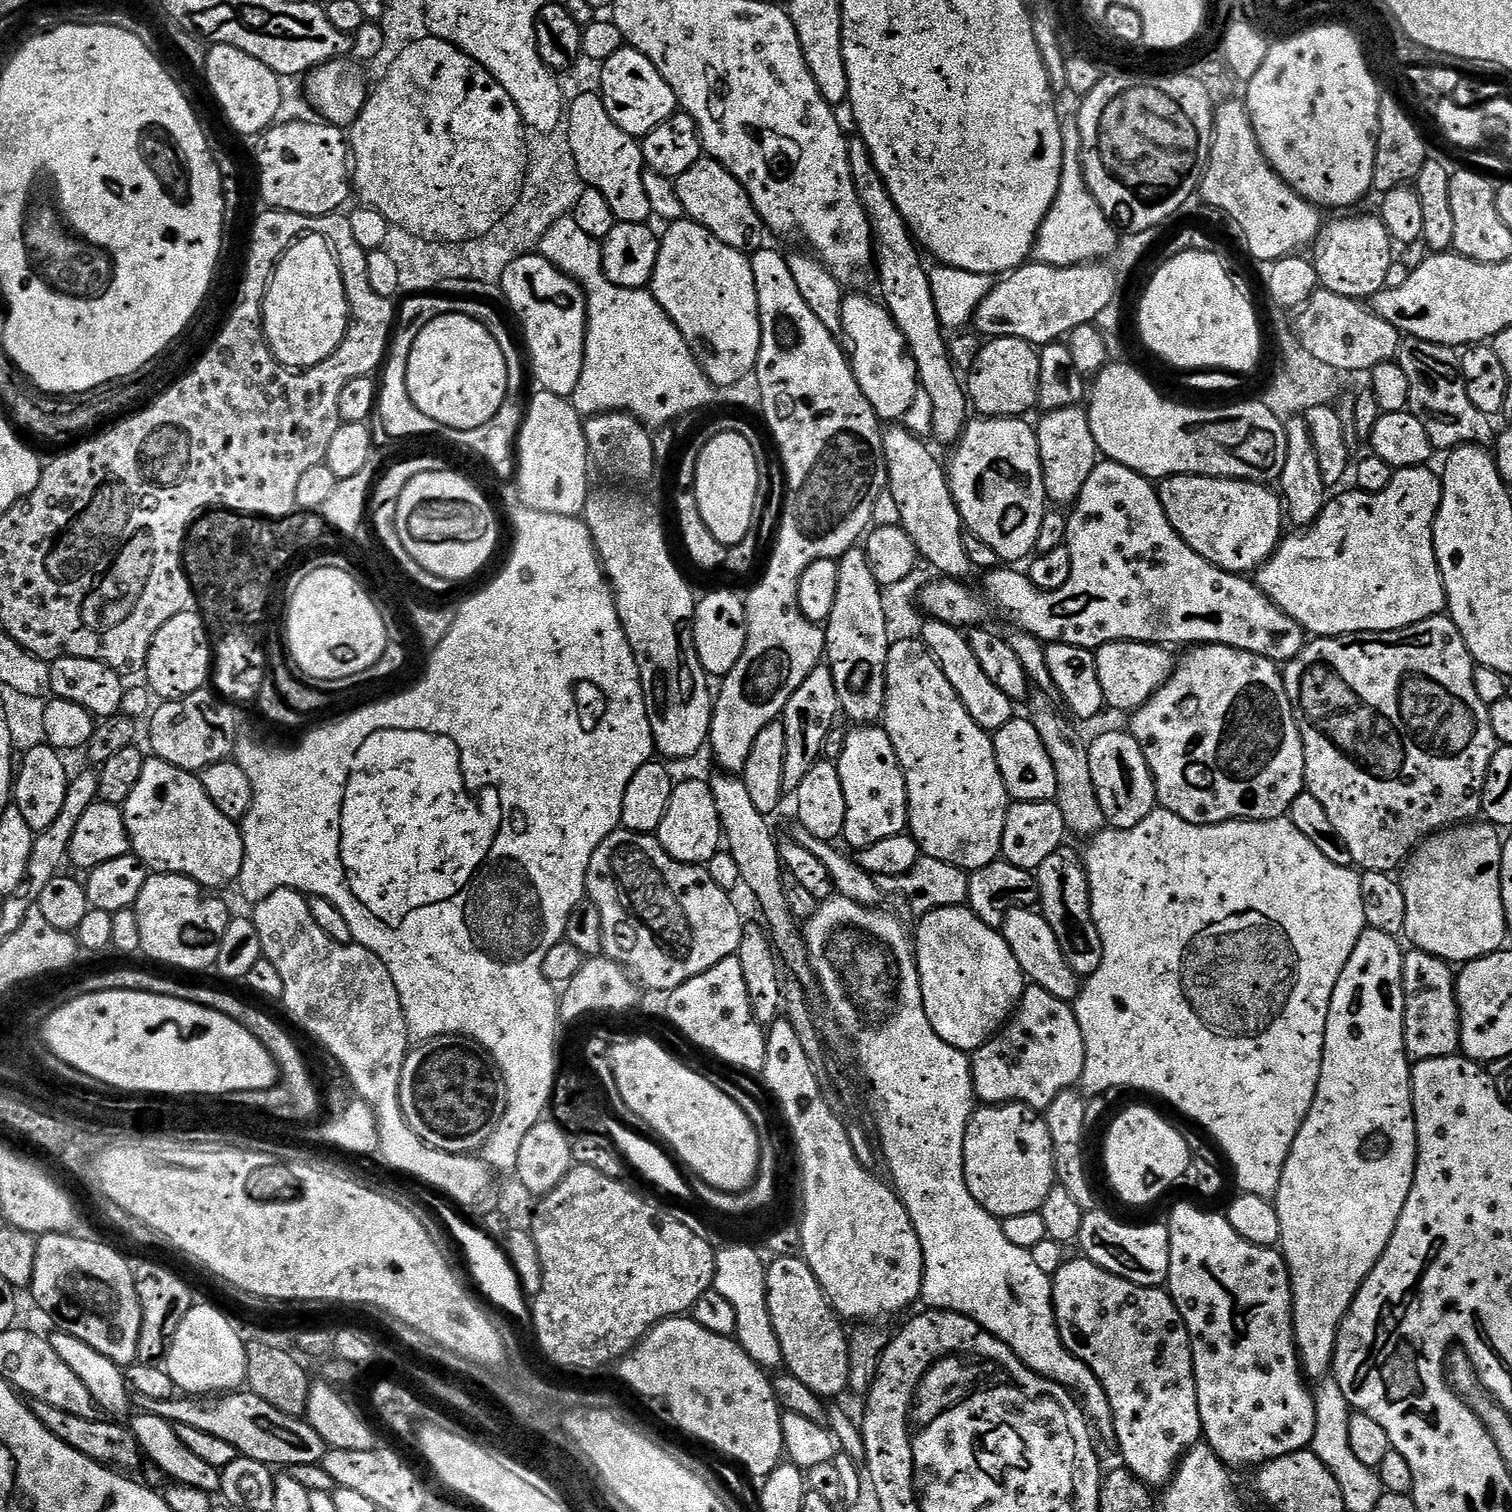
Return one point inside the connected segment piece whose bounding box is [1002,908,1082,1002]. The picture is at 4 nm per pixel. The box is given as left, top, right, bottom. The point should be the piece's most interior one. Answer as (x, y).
(1026, 931)

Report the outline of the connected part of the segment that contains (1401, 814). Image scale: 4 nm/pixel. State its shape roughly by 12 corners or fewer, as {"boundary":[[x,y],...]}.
{"boundary":[[1447,614],[1283,665],[1305,789],[1395,873],[1498,741]]}

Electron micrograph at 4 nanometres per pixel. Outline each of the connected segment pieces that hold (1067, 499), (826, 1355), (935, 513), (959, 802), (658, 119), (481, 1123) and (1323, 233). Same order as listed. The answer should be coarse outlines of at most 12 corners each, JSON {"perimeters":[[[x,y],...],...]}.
{"perimeters":[[[1083,407],[1036,424],[1047,496],[1075,503],[1099,463]],[[799,1255],[766,1271],[783,1367],[847,1393],[850,1336]],[[884,428],[887,491],[919,559],[973,573],[948,473],[923,439]],[[917,638],[889,643],[882,727],[921,853],[1001,859],[993,737]],[[646,54],[603,61],[599,93],[626,134],[642,138],[678,111]],[[421,1040],[400,1109],[423,1144],[472,1154],[508,1110],[494,1058]],[[1379,215],[1327,221],[1320,288],[1364,302],[1386,287],[1394,241]]]}

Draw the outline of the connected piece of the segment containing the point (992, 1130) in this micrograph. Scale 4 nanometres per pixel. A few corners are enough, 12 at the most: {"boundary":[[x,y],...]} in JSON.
{"boundary":[[977,1107],[970,1194],[991,1216],[1039,1212],[1057,1183],[1047,1119]]}

